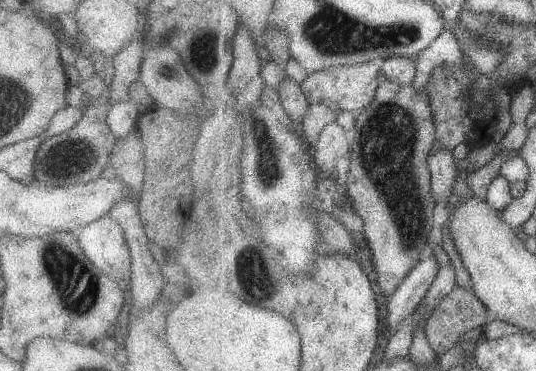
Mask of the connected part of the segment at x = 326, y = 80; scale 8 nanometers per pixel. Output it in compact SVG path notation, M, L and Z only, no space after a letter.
M371 61L364 65L345 65L326 68L311 74L306 74L301 82L303 92L311 104L323 103L335 111L348 110L361 111L376 97L379 83L377 74L382 70L383 61Z

